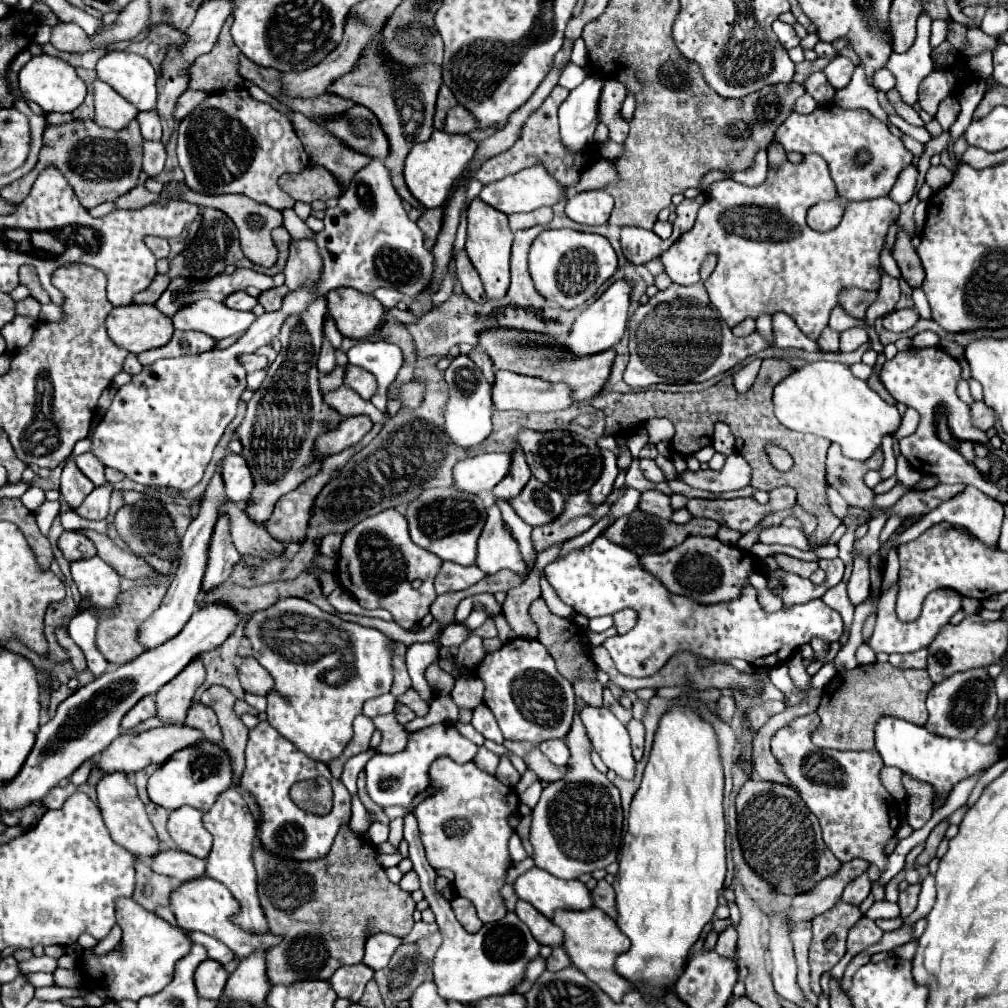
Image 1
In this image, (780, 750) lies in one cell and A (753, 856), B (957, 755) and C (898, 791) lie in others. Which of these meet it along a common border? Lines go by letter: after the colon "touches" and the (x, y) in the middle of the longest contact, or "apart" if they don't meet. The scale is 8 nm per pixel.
A: touches (818, 823)
B: touches (880, 756)
C: touches (885, 787)

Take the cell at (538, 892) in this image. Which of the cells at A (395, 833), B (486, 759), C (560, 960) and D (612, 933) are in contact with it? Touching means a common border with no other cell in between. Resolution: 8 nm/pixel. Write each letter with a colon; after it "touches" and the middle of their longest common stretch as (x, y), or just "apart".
A: apart
B: apart
C: apart
D: touches (571, 909)

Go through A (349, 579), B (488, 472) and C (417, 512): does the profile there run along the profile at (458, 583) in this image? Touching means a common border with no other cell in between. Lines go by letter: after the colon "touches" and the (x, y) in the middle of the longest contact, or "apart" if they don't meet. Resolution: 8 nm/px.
A: touches (434, 579)
B: apart
C: touches (458, 563)

